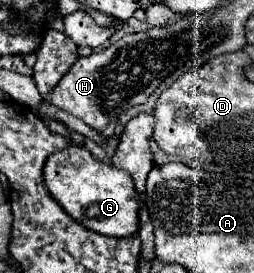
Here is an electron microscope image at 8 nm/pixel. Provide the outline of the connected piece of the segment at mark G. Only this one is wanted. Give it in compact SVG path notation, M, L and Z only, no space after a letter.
M70 144L66 150L56 152L46 160L44 180L58 204L62 204L62 208L84 228L116 238L138 234L140 196L136 192L132 176L126 170L104 164L82 146Z

